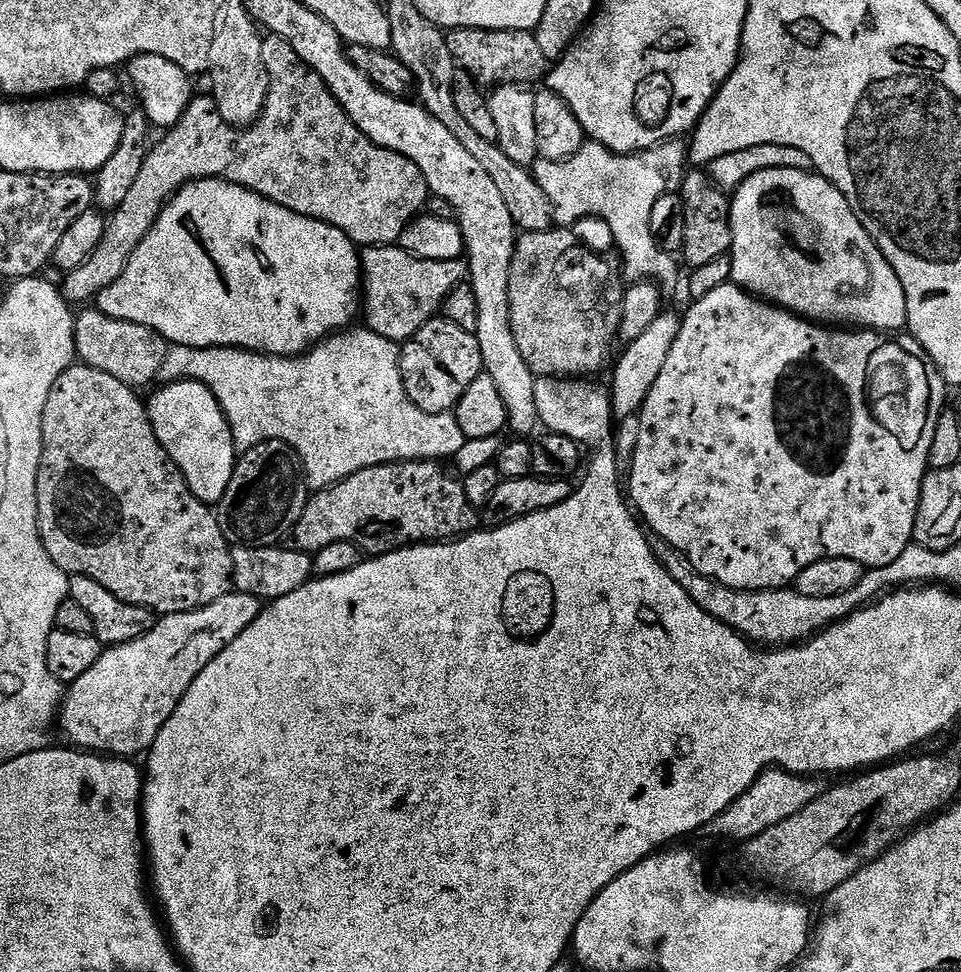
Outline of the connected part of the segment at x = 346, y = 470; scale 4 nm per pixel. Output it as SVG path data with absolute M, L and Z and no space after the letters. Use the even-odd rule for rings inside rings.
M367 326L359 327L335 333L329 336L328 339L320 341L319 344L308 349L308 351L303 352L301 356L266 356L262 352L247 352L245 348L191 348L190 346L178 344L169 347L166 362L162 362L159 379L164 382L201 380L214 394L214 398L218 398L218 402L230 422L230 430L236 447L241 453L246 453L254 446L258 446L267 440L286 442L303 460L304 474L308 487L312 490L328 488L332 484L350 478L358 470L366 470L370 466L395 464L401 460L435 460L440 462L445 459L443 456L454 458L458 454L458 450L462 450L465 442L462 426L458 426L455 415L443 412L435 416L418 410L418 406L414 406L414 402L410 402L410 398L406 394L406 386L402 382L402 370L400 369L401 345L390 338L382 338L382 334L374 334Z

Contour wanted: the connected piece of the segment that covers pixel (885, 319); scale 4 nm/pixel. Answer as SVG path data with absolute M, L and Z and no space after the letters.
M766 169L760 173L746 178L740 188L731 193L730 203L732 206L732 278L731 283L737 284L753 296L767 300L768 303L776 305L777 308L784 308L795 316L803 316L805 320L811 320L821 326L851 326L856 330L867 330L869 332L886 332L896 334L907 325L908 311L906 310L906 294L902 290L902 282L898 282L898 274L886 262L882 250L870 238L870 234L858 222L850 202L842 195L828 179L815 171L803 172L798 169Z

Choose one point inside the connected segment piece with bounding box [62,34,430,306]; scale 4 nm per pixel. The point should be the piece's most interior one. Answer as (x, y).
(303, 153)

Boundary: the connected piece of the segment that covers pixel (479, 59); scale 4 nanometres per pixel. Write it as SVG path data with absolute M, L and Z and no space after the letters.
M453 28L447 33L447 39L459 71L469 72L481 86L532 86L535 80L543 81L550 71L550 62L546 54L542 54L532 32Z

